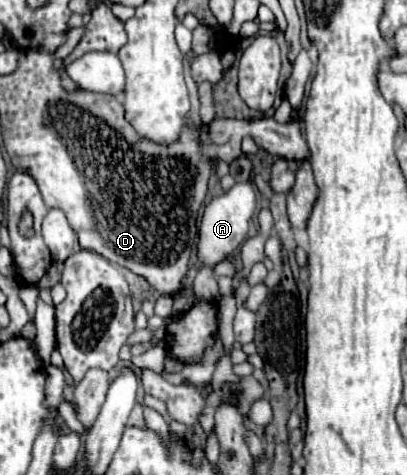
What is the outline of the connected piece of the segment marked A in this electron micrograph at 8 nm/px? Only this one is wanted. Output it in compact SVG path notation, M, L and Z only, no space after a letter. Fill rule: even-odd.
M242 182L242 184L234 184L234 188L230 188L226 194L214 198L202 216L202 224L200 224L200 234L198 234L198 264L196 270L200 270L200 266L208 266L214 268L220 262L224 262L228 256L232 256L236 252L236 248L242 246L246 232L248 232L248 220L252 218L252 212L256 208L256 194L250 182Z

